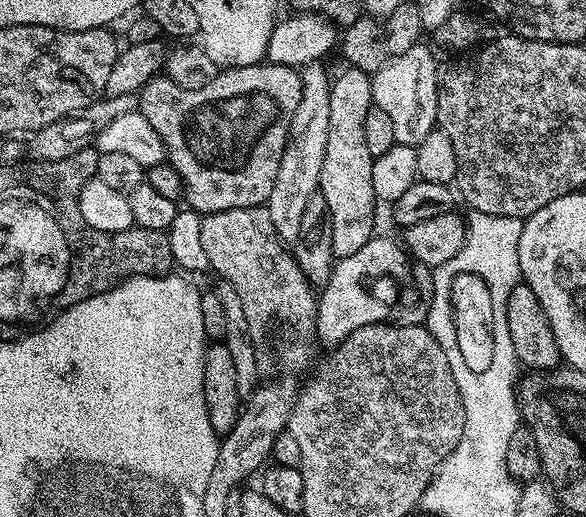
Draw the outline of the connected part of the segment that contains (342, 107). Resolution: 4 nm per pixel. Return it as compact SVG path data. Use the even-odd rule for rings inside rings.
M351 65L332 79L331 120L327 124L327 152L323 156L323 172L319 193L327 200L329 227L334 259L354 255L369 238L374 237L373 206L378 205L371 188L373 157L363 140L363 123L373 105L373 79L367 72Z

